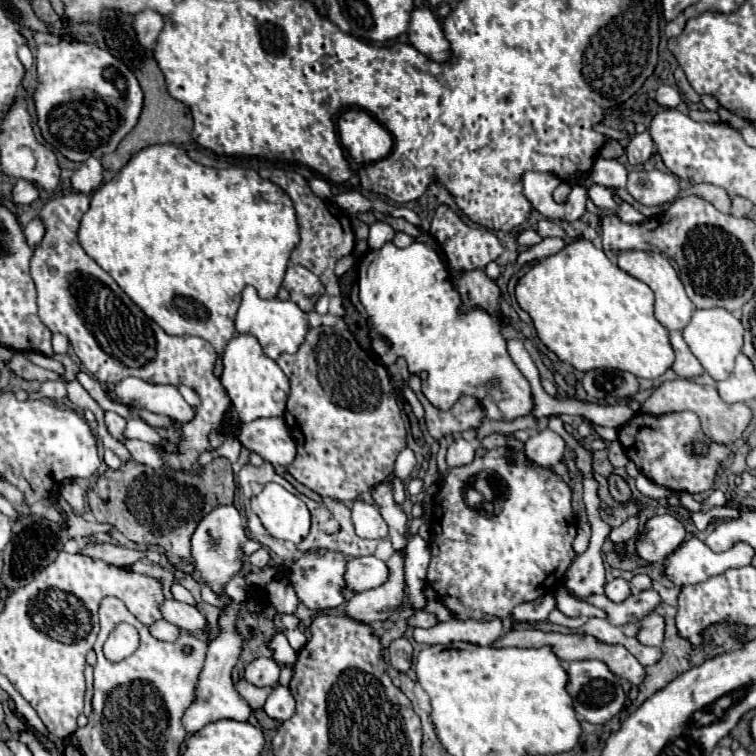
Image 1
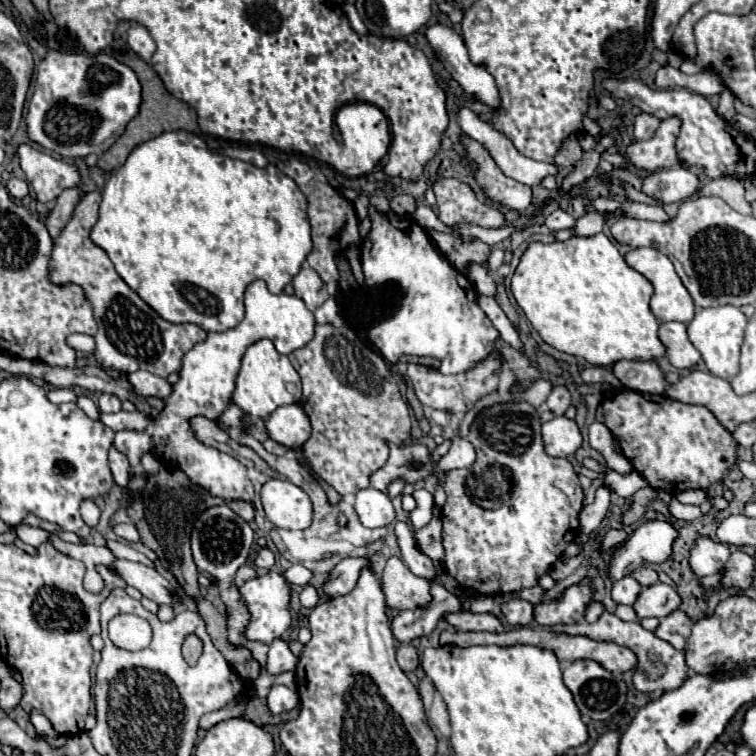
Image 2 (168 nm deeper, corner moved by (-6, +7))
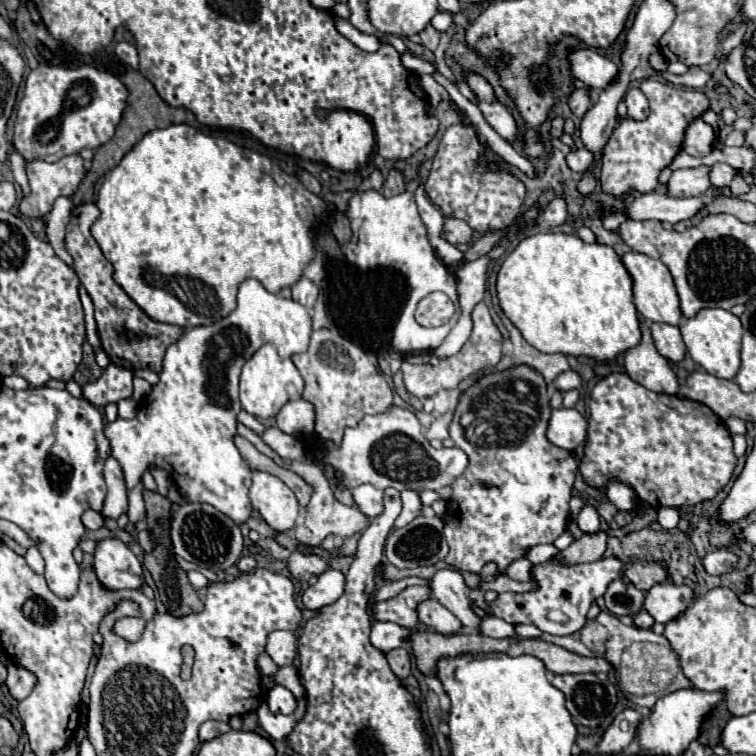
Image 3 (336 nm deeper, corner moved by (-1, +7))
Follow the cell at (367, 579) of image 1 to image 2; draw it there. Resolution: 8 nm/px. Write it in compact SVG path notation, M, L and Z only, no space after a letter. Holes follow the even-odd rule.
M347 557L343 559L333 571L331 571L331 577L329 581L325 583L325 593L329 597L335 597L335 595L347 595L355 589L355 583L359 579L359 573L365 569L365 567L371 567L371 559L369 557Z

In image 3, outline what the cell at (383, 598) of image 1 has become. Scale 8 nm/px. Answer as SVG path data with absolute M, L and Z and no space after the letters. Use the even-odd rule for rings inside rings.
M428 599L418 605L418 617L424 625L434 629L436 633L462 633L462 623L436 599Z

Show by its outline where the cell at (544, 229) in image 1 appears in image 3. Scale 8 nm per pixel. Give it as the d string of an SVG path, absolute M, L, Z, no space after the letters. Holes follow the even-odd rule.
M554 197L554 199L546 205L542 217L544 217L544 221L548 221L552 227L562 225L562 223L566 221L566 217L568 217L566 199L564 199L564 197Z

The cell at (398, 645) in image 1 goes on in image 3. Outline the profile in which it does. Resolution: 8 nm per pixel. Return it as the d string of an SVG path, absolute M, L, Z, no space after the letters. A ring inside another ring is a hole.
M398 647L398 649L392 649L386 653L386 659L388 659L388 665L392 669L392 673L402 681L410 675L410 655L404 647Z

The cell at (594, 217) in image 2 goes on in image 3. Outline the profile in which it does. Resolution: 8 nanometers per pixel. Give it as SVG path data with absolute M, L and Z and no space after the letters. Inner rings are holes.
M652 191L640 195L630 205L626 205L626 213L630 219L658 219L658 221L678 223L692 219L698 211L704 209L704 205L706 203L700 197L678 199L660 191Z

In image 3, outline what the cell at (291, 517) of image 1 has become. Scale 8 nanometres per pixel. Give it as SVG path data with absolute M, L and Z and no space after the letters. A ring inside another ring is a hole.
M254 471L248 497L252 507L260 511L262 519L276 533L284 533L294 527L300 511L298 499L278 477L264 471Z

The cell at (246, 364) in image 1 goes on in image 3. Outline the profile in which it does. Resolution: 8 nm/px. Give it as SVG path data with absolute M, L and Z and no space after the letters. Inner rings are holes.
M266 343L262 345L244 365L240 375L240 401L242 409L260 417L260 419L272 419L278 415L284 403L302 397L304 380L300 377L296 365L292 359L280 359L274 345Z

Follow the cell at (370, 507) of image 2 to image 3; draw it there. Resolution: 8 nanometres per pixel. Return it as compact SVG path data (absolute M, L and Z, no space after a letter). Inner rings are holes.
M360 485L360 487L354 487L352 489L352 495L354 495L354 501L356 505L360 507L360 511L366 515L366 517L378 517L384 509L382 505L382 491L372 487L372 485Z

